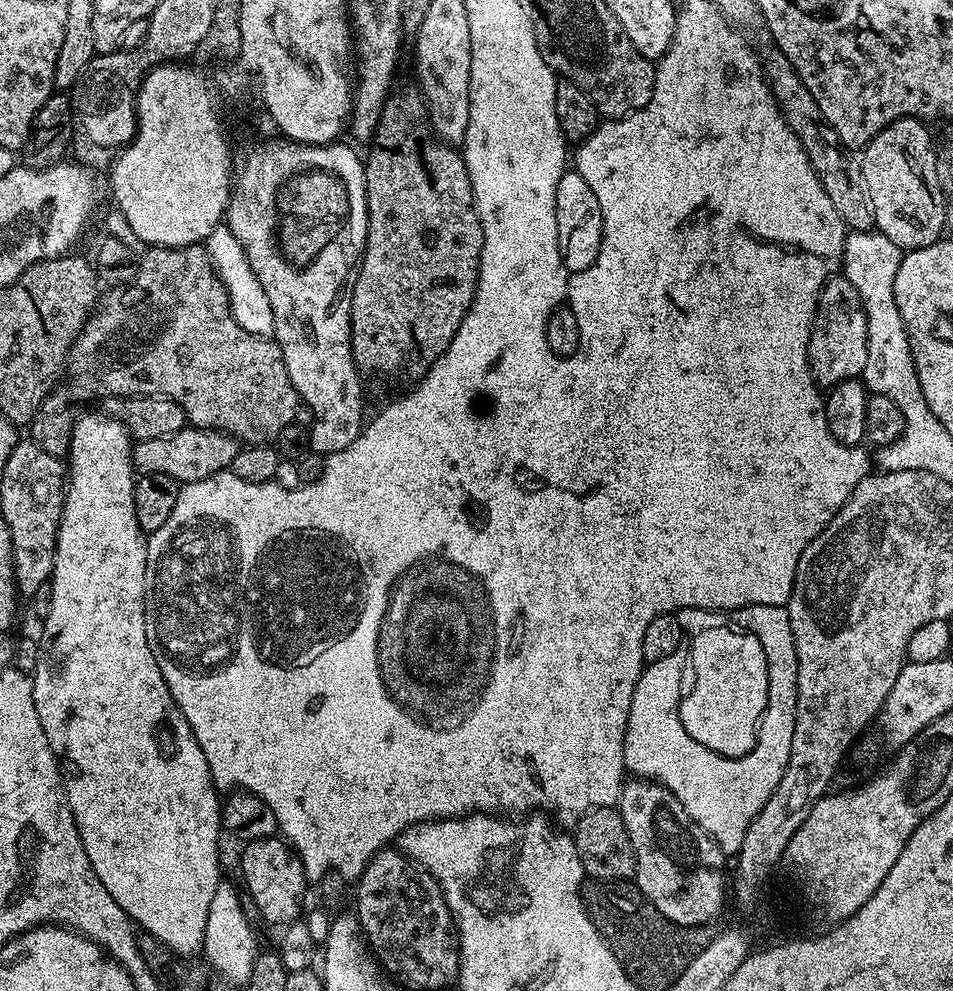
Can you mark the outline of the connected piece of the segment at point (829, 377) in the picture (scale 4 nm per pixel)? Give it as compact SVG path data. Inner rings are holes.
M842 274L830 277L820 292L816 317L808 343L808 367L821 389L831 390L843 380L864 375L866 366L866 314L858 298L858 290Z

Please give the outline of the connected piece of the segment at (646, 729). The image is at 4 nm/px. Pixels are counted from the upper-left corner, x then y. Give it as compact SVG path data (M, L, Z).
M785 605L742 606L731 613L730 620L737 629L756 635L765 650L769 686L768 705L761 718L764 736L760 736L760 748L750 749L744 764L728 764L728 758L716 760L716 756L708 756L704 752L706 746L700 742L692 744L684 736L684 728L676 724L676 712L672 712L672 692L676 692L676 684L685 687L685 677L672 668L664 668L668 666L648 666L640 673L630 702L624 735L624 766L633 777L655 780L670 789L674 798L682 802L686 814L713 836L721 852L736 854L748 823L762 810L788 765L796 721L798 662L794 630L790 630L790 614Z

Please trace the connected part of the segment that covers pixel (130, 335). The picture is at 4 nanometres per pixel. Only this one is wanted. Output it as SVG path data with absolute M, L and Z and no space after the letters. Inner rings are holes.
M191 244L185 248L153 248L149 247L148 252L145 256L142 256L142 259L139 261L138 267L136 269L136 276L132 280L131 284L120 287L113 287L111 290L108 290L108 293L103 293L102 299L97 303L93 313L88 317L88 321L85 322L84 328L76 335L76 341L72 343L72 350L70 353L71 359L74 361L77 360L80 363L80 368L84 372L89 372L91 379L93 381L99 382L102 385L104 383L103 391L105 393L114 395L114 396L165 396L170 398L174 402L178 402L178 406L182 406L184 411L184 419L189 425L195 426L197 428L212 428L215 432L227 432L230 436L235 436L237 441L243 442L245 445L249 444L266 444L271 445L275 441L276 436L280 435L282 428L286 427L288 424L293 423L295 418L295 410L298 407L298 397L294 386L290 382L290 374L286 370L286 362L284 361L284 355L280 349L279 344L276 343L275 339L269 338L267 336L255 336L250 334L246 330L242 330L242 326L238 326L238 322L235 318L232 317L232 311L228 309L228 293L224 290L224 285L220 283L220 279L216 277L216 271L212 268L212 259L208 257L207 247Z

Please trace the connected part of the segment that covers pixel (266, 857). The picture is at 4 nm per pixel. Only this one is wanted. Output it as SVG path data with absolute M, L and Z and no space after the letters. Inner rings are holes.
M269 838L266 840L249 840L243 845L244 853L240 856L240 872L244 875L244 884L248 887L247 895L258 906L260 920L269 920L272 924L283 926L301 919L300 907L304 904L304 891L310 885L309 877L304 870L304 863L295 851L283 839Z

